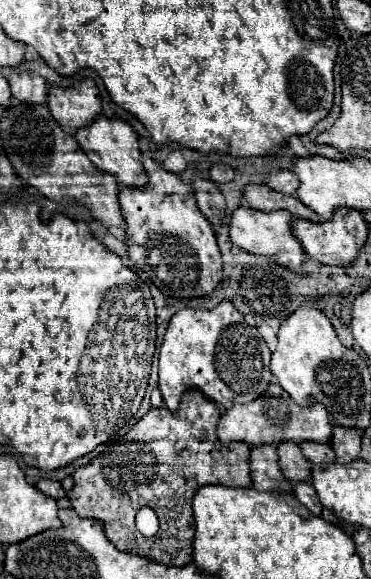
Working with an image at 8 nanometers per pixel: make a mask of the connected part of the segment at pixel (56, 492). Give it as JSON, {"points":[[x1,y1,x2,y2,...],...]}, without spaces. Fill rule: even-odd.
{"points":[[41,479,41,481,37,483,37,487,39,487,41,493,45,493,45,495,49,495,49,497,53,497,53,499,61,499,61,497,65,497,65,491,61,489,61,483,59,483,59,481]]}

